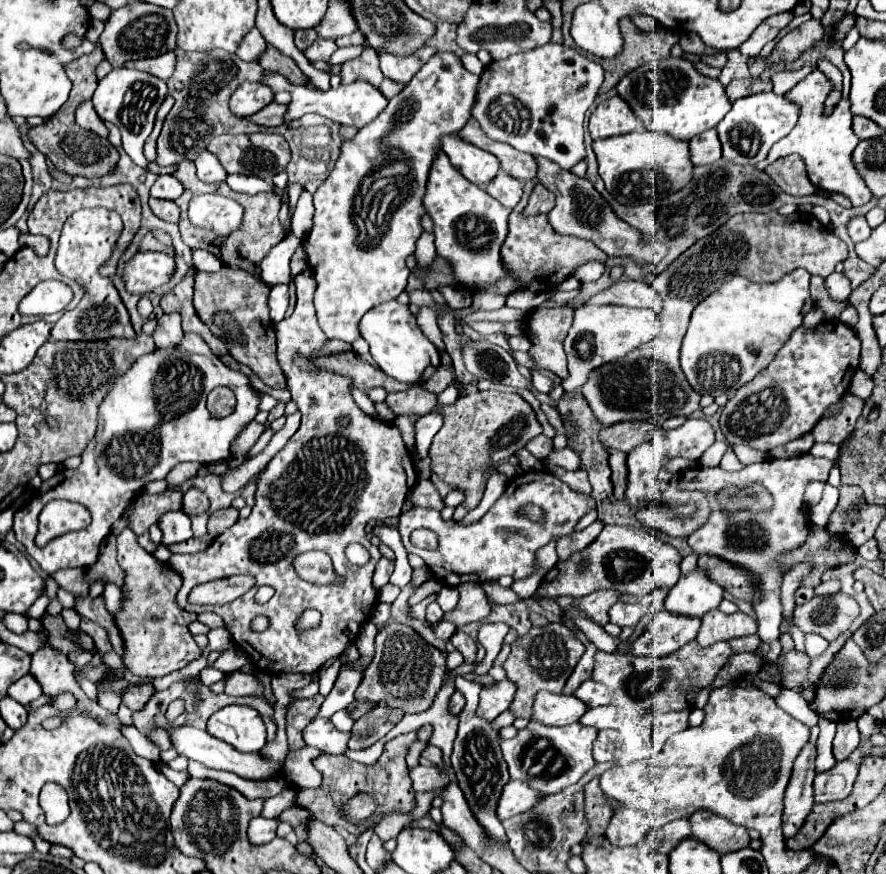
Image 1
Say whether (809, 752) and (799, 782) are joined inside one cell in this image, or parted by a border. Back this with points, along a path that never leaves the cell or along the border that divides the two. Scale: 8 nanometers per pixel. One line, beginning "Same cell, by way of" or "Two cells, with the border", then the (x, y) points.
Same cell, by way of (802, 761)

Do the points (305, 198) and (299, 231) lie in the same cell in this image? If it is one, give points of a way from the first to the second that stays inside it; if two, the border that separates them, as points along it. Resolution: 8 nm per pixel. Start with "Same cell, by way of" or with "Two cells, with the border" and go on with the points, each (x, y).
Same cell, by way of (302, 215)

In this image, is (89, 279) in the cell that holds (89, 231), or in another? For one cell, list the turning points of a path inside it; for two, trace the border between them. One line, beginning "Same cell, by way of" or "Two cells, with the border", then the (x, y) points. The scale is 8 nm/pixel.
Same cell, by way of (90, 256)

